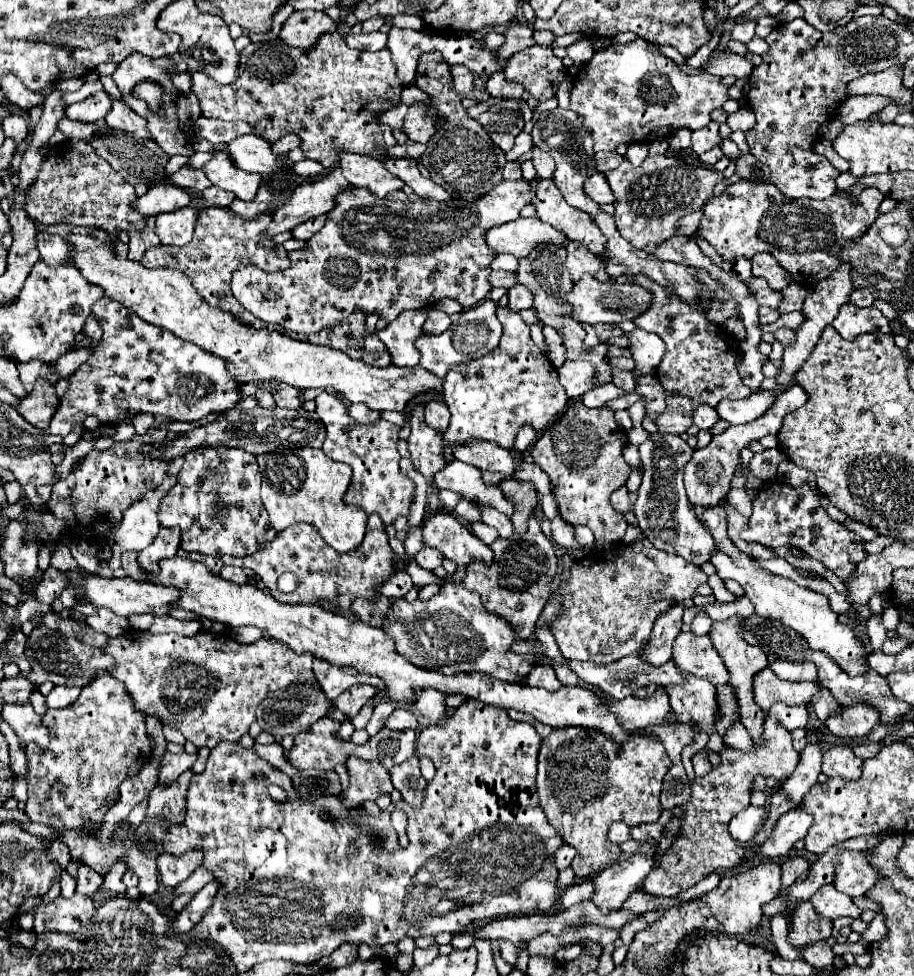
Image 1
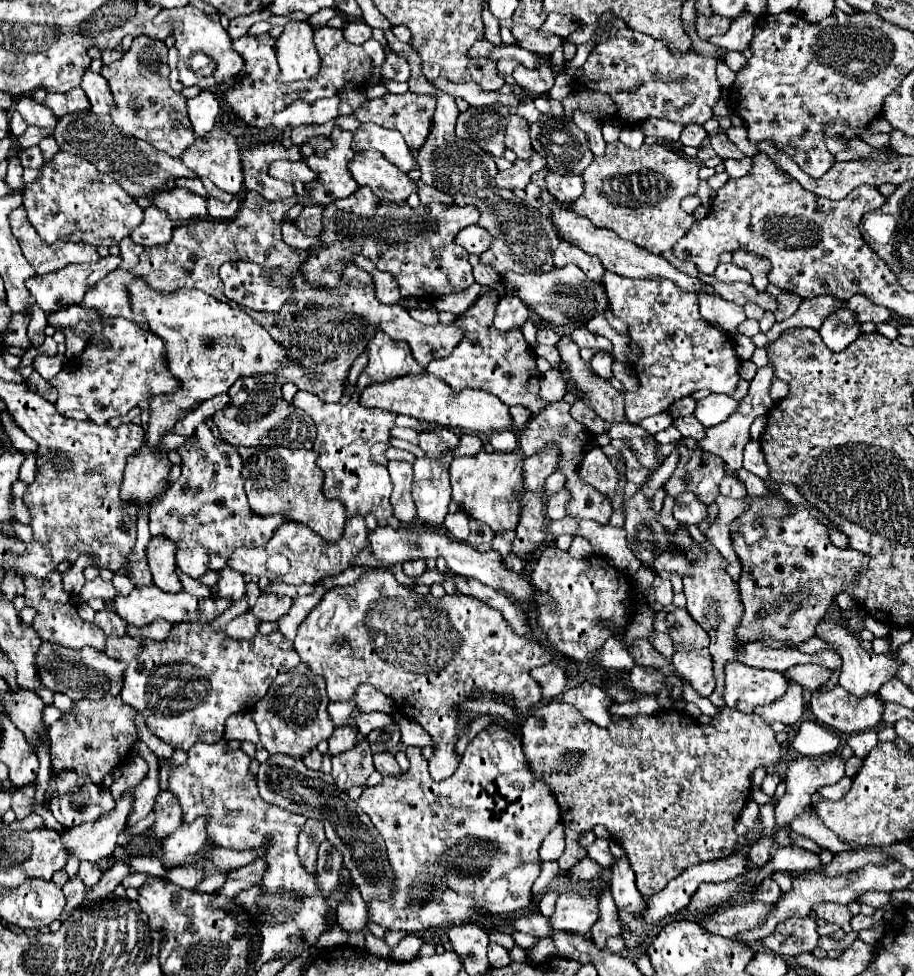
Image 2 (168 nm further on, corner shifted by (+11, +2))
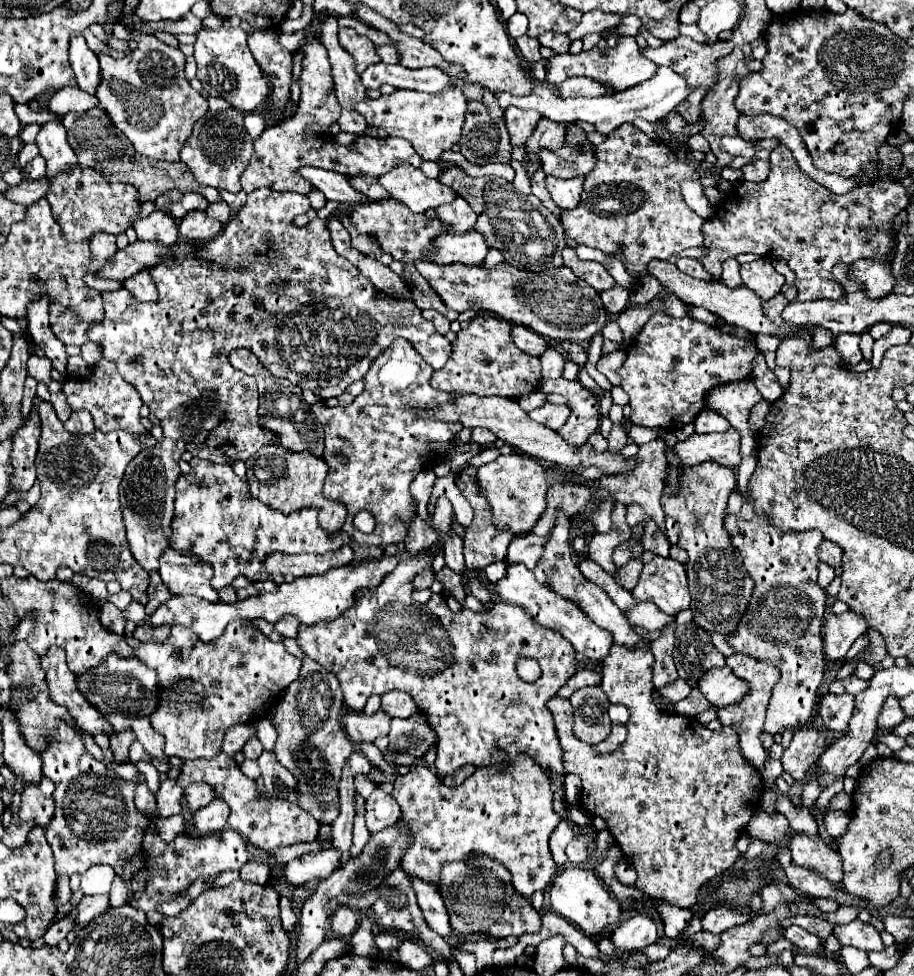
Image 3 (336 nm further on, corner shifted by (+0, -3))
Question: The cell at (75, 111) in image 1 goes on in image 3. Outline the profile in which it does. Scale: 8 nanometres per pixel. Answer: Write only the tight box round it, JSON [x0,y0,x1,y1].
[48,87,98,115]

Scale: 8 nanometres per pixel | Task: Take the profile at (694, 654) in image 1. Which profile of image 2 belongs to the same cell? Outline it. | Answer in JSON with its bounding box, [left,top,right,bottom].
[673,646,715,698]

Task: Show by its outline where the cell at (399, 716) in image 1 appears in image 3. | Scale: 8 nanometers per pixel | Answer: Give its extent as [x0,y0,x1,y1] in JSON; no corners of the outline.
[342,709,390,745]

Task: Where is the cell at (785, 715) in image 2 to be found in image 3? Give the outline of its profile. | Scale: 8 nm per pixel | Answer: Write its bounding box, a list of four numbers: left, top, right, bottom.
[724,515,828,735]

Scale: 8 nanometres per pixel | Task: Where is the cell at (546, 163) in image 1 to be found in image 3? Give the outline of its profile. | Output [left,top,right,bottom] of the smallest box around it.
[504,107,540,145]

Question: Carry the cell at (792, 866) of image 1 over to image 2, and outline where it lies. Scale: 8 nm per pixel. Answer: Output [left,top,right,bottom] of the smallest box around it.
[751,878,781,902]

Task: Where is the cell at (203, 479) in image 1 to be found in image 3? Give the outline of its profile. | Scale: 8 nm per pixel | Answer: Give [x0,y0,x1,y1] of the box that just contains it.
[172,457,382,589]

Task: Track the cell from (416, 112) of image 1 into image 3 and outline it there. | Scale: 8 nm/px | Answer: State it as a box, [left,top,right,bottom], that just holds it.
[356,87,466,161]

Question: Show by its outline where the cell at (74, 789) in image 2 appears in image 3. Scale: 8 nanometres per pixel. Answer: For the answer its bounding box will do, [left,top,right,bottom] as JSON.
[42,721,248,931]

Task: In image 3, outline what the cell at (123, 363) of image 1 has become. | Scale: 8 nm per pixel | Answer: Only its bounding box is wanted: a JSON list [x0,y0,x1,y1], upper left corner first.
[62,359,149,435]

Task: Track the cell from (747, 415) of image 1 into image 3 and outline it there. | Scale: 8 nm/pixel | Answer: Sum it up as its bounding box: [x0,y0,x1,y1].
[694,411,730,433]

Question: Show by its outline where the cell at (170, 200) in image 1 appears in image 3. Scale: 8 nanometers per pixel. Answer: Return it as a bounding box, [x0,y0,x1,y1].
[180,211,222,241]

